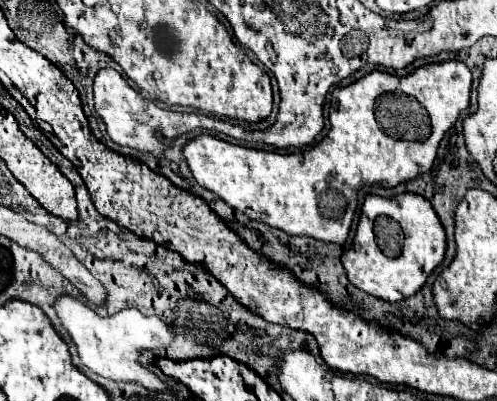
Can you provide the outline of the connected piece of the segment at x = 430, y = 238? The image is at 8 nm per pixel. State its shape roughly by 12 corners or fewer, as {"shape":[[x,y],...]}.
{"shape":[[366,195],[352,285],[396,303],[444,259],[430,201]]}

